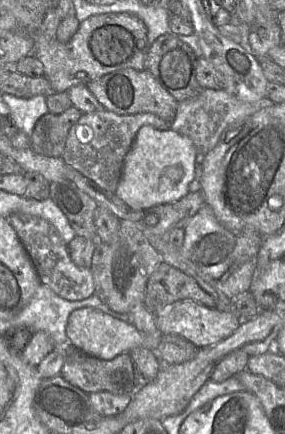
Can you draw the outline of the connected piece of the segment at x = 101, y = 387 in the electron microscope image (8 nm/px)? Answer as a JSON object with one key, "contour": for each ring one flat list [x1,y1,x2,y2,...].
{"contour":[[69,343,65,346,65,361,59,374,85,393,107,391,115,395,133,395,140,387,140,373,129,352,123,352,111,360,103,360,84,353]]}

